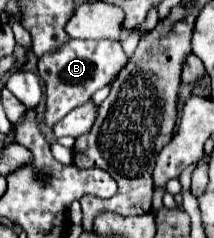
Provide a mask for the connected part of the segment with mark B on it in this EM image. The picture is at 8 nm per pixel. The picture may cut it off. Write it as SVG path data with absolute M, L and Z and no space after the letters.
M72 39L66 45L62 45L58 51L42 57L42 61L38 61L38 73L44 79L44 93L46 93L46 107L42 115L44 125L52 127L58 123L58 119L66 117L70 109L84 105L94 91L112 83L126 63L128 57L122 51L120 41L112 41L112 39L102 39L102 41Z

